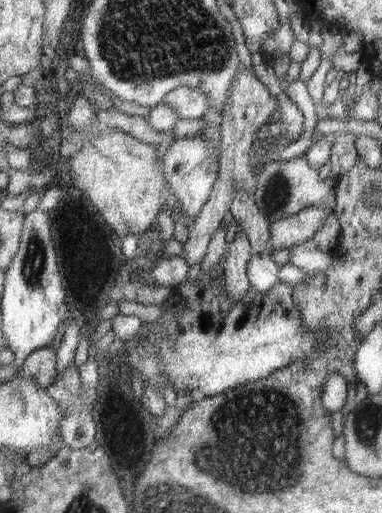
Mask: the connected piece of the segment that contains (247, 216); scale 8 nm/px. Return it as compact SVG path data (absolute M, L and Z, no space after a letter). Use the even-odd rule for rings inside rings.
M238 191L230 210L234 220L250 240L255 255L270 253L270 220L260 211L255 195Z

